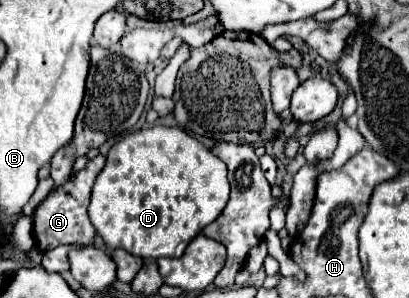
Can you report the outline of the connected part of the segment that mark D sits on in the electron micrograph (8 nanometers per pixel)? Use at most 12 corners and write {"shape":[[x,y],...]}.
{"shape":[[182,128],[113,144],[89,218],[179,258],[223,212],[225,164]]}

